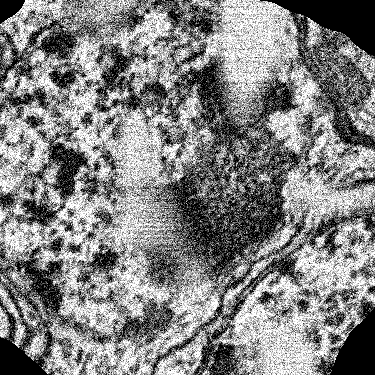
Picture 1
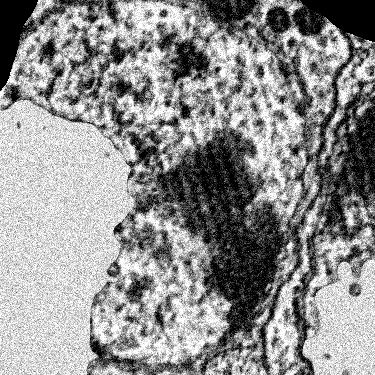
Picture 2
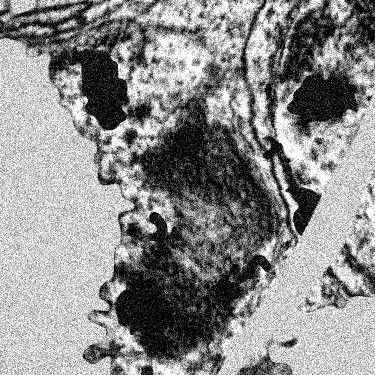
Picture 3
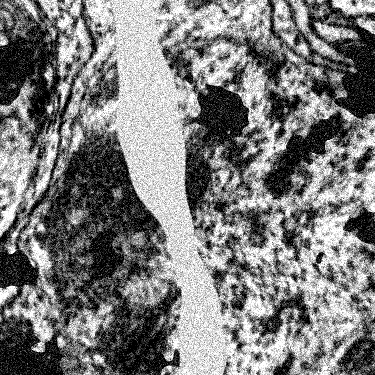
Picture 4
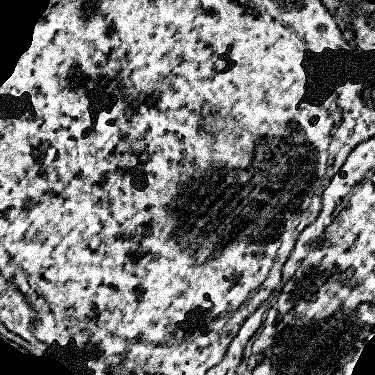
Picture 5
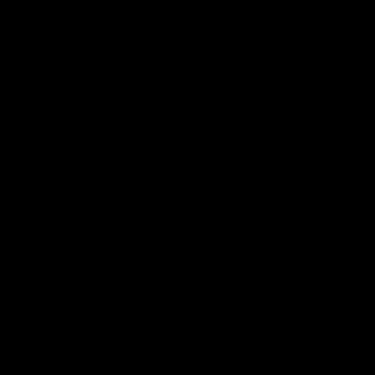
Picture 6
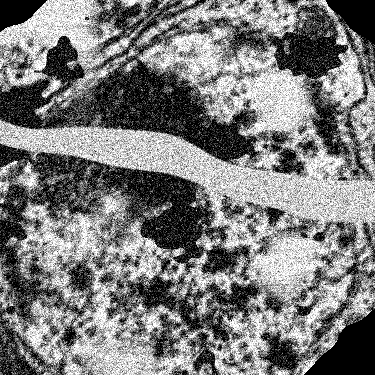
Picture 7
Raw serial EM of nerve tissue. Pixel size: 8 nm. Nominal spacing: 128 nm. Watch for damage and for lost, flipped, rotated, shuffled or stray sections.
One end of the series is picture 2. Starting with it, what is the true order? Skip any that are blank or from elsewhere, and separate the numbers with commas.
2, 5, 7, 4, 1, 3

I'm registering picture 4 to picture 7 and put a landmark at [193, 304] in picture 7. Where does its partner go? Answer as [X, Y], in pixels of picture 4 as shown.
[280, 258]

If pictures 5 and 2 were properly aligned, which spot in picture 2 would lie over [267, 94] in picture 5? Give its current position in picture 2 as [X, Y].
[168, 303]

